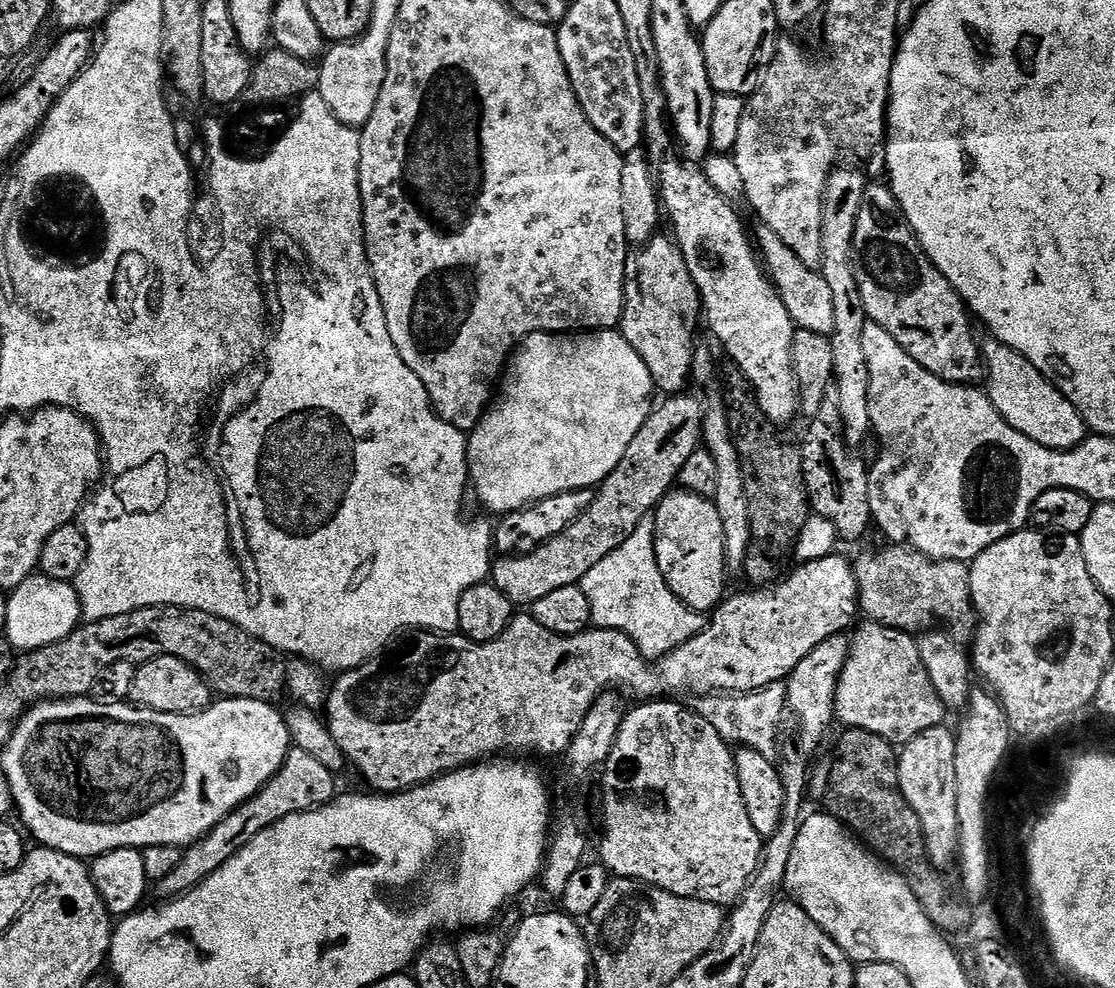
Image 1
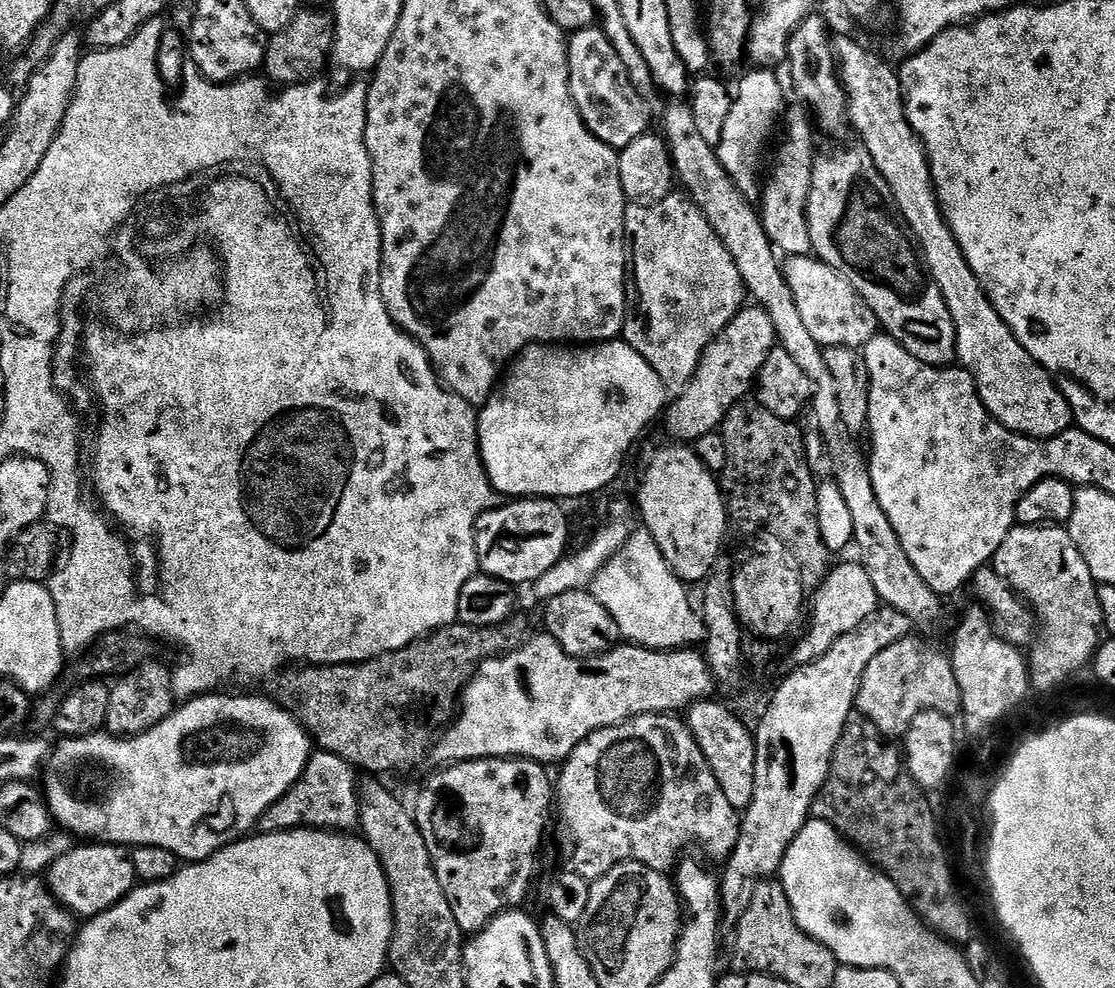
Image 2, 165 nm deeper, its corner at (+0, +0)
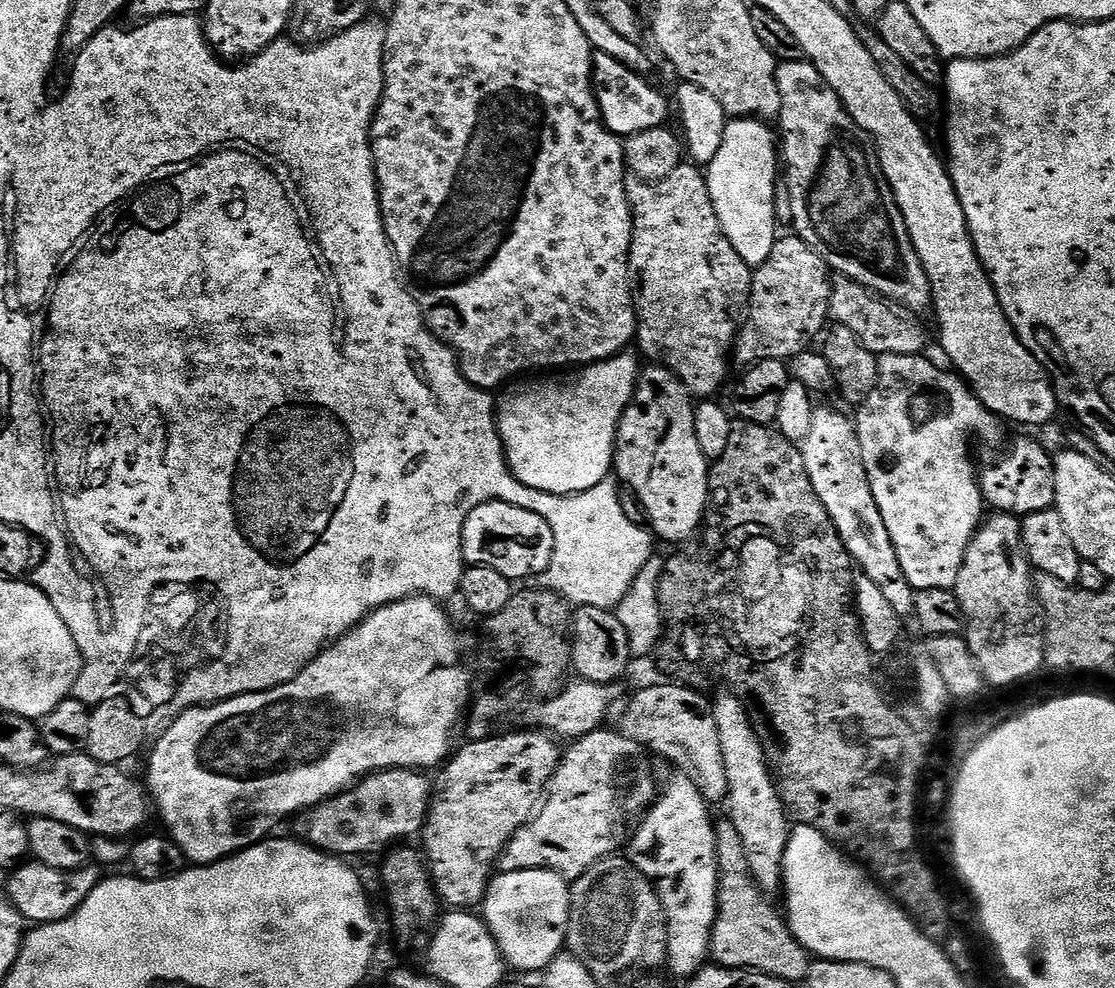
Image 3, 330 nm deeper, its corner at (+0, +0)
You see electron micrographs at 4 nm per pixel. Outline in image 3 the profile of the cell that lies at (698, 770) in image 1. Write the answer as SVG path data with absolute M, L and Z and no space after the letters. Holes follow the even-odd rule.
M604 731L591 732L569 743L572 745L561 755L560 764L548 783L546 795L536 815L522 825L518 834L514 834L514 838L510 838L503 854L500 855L500 872L545 868L571 882L586 874L590 866L621 851L626 840L624 827L652 807L658 796L658 787L656 788L656 776L652 773L652 764L648 761L649 753L645 746L624 735L623 731Z

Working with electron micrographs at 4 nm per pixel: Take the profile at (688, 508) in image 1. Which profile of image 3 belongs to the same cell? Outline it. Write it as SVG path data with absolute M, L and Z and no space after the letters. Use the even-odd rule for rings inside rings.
M648 367L643 369L641 378L636 383L636 392L622 414L616 431L614 476L621 485L628 484L627 491L644 508L651 531L659 539L661 536L672 544L680 544L699 530L700 523L704 520L704 511L710 508L710 461L702 454L702 446L698 446L698 434L694 430L696 404L692 393L670 368Z

